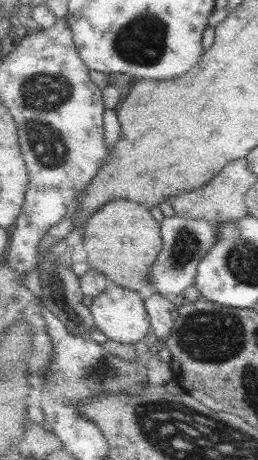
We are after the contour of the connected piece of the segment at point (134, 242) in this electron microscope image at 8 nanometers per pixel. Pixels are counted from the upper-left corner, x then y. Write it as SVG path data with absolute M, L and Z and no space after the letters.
M115 200L100 208L84 226L82 243L90 267L105 273L111 283L139 291L150 288L148 277L163 250L162 226L153 218L147 204Z

